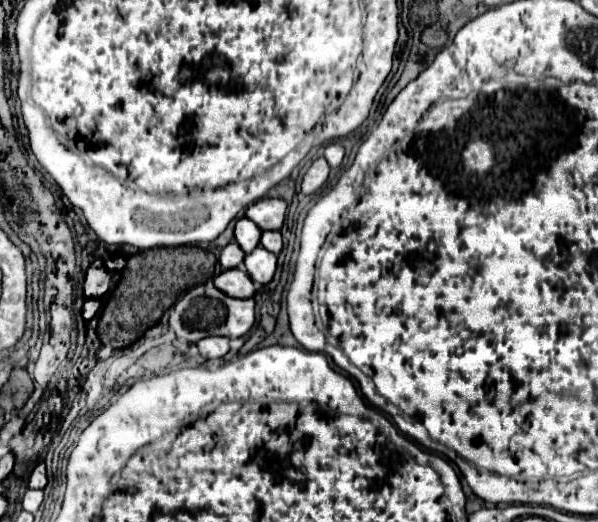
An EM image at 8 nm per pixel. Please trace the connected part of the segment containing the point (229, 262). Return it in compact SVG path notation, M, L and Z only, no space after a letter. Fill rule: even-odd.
M231 242L231 244L227 244L227 246L223 248L223 252L221 252L221 256L219 256L219 264L221 264L221 268L229 270L229 268L241 266L243 258L245 258L245 254L243 254L243 250L239 248L239 244L237 244L237 242Z

